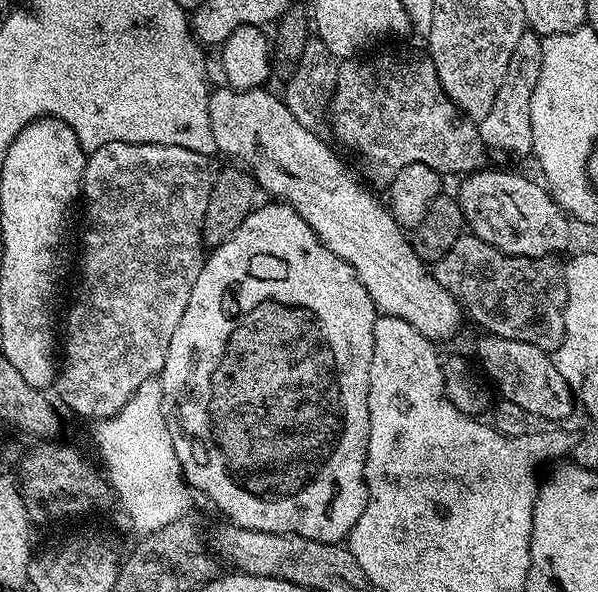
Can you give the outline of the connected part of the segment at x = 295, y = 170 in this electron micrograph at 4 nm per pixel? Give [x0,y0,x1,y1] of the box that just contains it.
[208,87,462,343]

